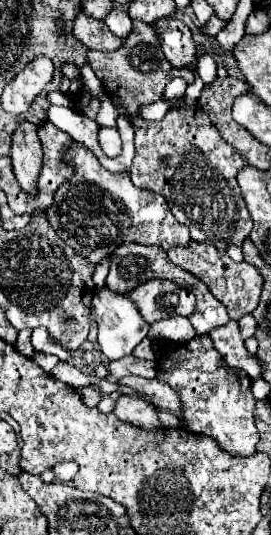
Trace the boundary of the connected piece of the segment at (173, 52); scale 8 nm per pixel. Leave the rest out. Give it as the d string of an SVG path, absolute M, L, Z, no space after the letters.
M164 18L156 22L162 52L168 62L172 62L174 68L188 68L196 62L196 42L192 40L192 34L188 26L182 20L176 18Z

